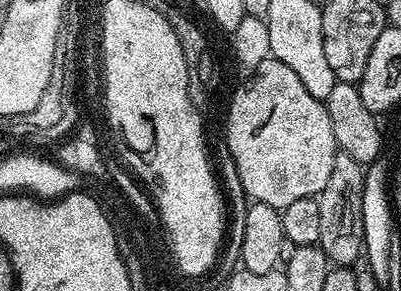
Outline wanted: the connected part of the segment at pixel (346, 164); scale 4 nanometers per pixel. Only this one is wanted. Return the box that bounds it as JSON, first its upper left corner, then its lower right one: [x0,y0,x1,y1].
[317,151,366,266]

